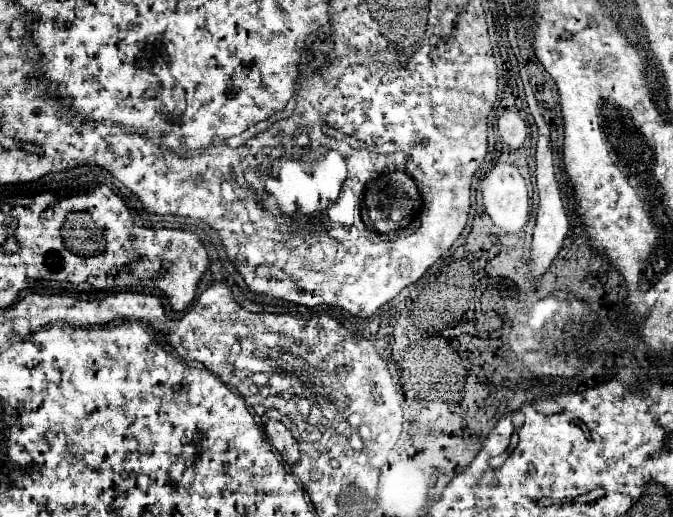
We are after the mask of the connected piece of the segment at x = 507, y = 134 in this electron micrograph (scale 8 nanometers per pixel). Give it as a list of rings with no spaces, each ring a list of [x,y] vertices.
[[[504,112],[498,118],[498,132],[500,138],[510,146],[510,148],[520,148],[526,140],[526,124],[516,112]]]

